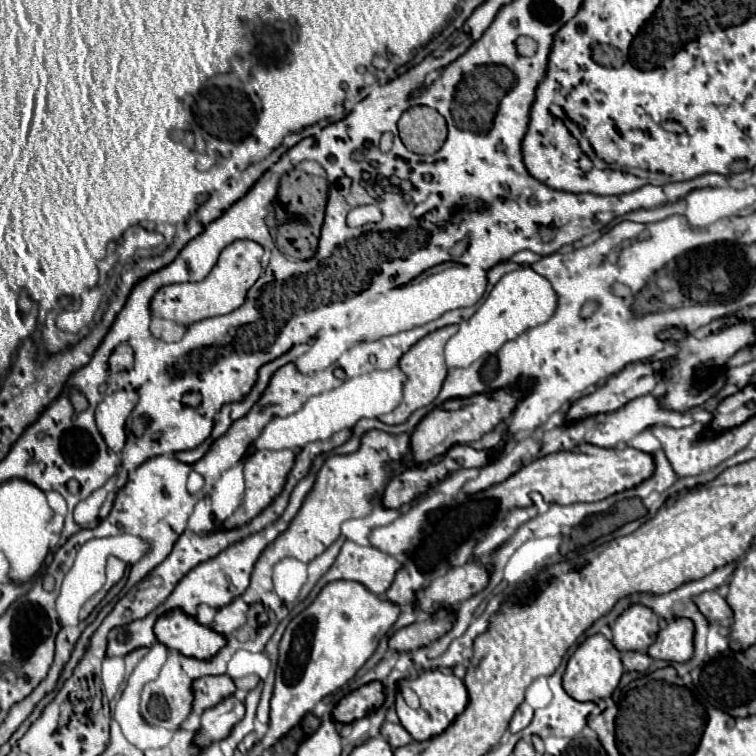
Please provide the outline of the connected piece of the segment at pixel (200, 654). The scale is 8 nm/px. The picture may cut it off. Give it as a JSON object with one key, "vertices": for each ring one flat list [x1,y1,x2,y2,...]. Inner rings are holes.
{"vertices":[[180,608,160,616,154,632,158,642,166,644,170,650,178,650,184,656,196,656,198,660,212,660,212,656,228,644,220,632,200,624,194,616,188,616]]}

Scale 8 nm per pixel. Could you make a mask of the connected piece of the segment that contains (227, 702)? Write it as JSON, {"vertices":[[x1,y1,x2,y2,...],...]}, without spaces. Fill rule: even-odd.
{"vertices":[[226,696,216,706,204,710,202,728,196,734,196,744,208,746,228,736,232,726,244,718,244,702,236,696]]}

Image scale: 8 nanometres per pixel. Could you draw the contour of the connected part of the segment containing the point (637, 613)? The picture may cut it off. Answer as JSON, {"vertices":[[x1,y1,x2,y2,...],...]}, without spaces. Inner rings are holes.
{"vertices":[[632,604,622,616,612,626,612,644,620,652,636,650,636,652,646,652,646,648,656,640,660,632,660,618,640,606]]}

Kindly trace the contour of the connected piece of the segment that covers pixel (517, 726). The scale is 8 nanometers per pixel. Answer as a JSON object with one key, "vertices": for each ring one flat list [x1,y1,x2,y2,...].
{"vertices":[[524,702,524,704,516,710,516,714,514,714,512,722,510,722,510,732,516,734,516,732,524,730,524,728,532,722,532,716,534,716,534,710]]}

